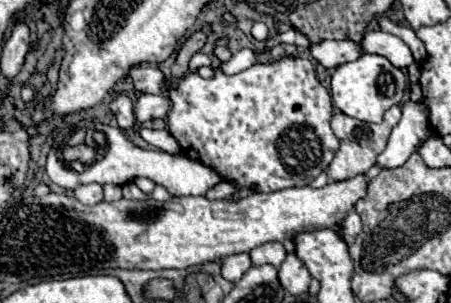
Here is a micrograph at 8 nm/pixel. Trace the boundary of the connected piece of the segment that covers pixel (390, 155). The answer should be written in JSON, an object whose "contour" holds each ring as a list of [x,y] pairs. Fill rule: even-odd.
{"contour":[[[402,103],[402,119],[392,129],[386,149],[378,155],[378,165],[384,169],[400,167],[404,161],[418,151],[422,141],[430,135],[428,109],[422,103]]]}

